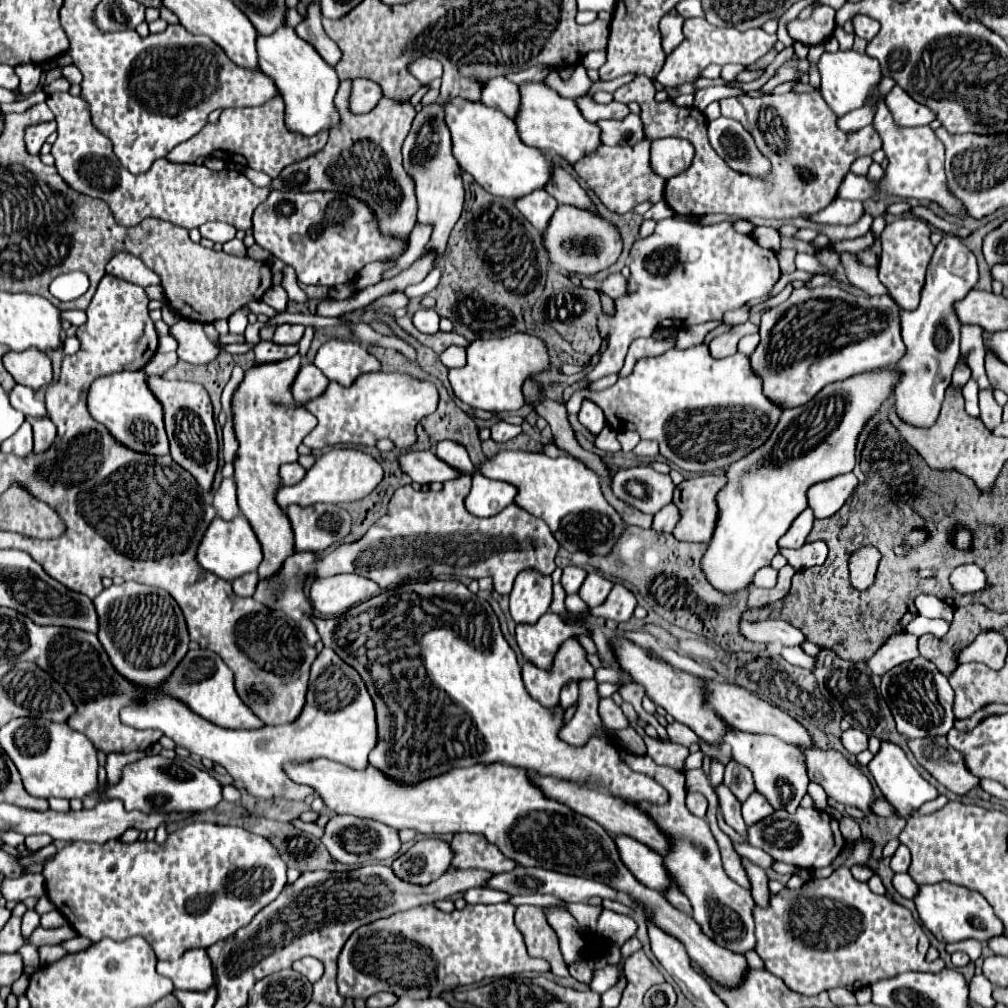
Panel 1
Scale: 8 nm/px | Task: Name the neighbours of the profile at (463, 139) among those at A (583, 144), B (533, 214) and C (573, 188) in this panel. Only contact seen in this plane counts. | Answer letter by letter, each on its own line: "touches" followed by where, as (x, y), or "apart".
A: touches (526, 143)
B: touches (529, 193)
C: touches (550, 176)

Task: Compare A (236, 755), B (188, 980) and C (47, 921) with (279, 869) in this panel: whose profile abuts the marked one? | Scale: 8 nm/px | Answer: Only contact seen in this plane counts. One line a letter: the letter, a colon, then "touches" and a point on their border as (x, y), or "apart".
A: apart
B: touches (181, 955)
C: touches (62, 914)

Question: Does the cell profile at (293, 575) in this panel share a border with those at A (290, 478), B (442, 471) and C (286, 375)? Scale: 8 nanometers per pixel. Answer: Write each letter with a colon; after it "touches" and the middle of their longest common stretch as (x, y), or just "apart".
A: apart
B: touches (454, 478)
C: touches (278, 571)

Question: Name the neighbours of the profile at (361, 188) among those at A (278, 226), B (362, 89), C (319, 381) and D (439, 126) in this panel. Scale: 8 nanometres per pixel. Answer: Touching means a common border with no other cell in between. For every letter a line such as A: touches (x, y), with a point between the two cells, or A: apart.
A: touches (352, 196)
B: touches (359, 113)
C: apart
D: touches (407, 172)

